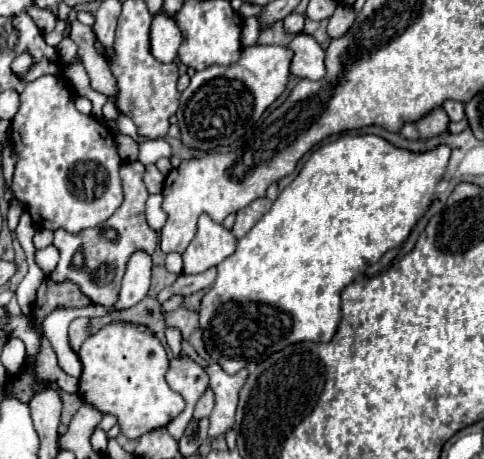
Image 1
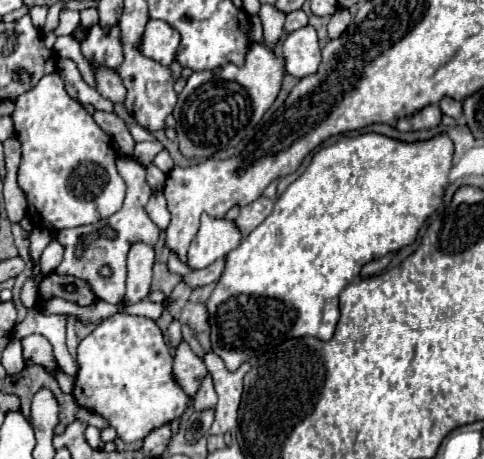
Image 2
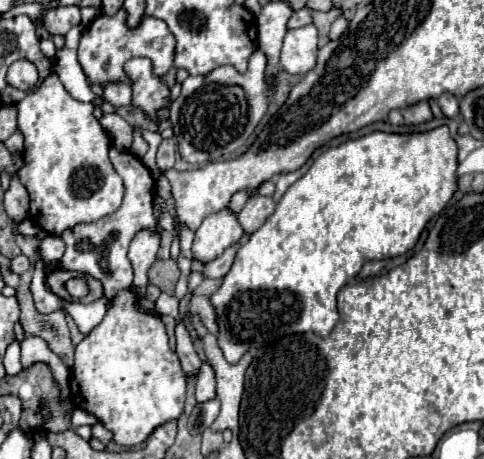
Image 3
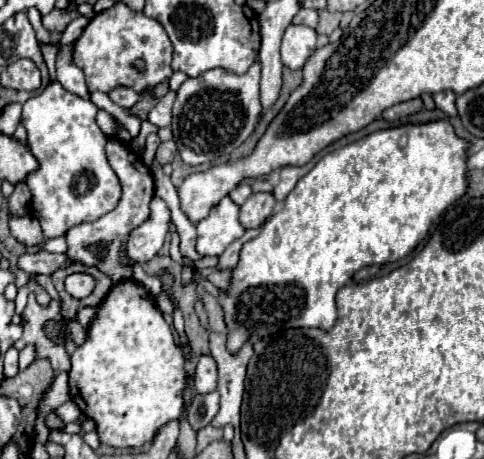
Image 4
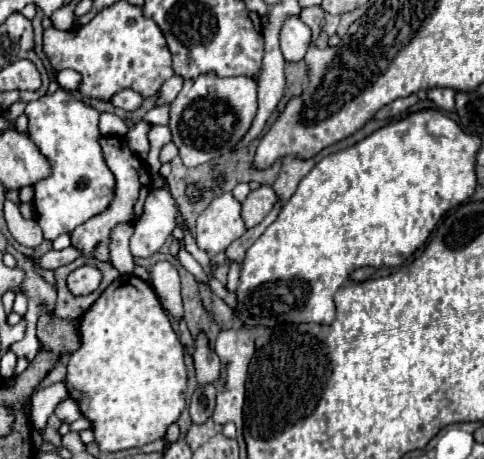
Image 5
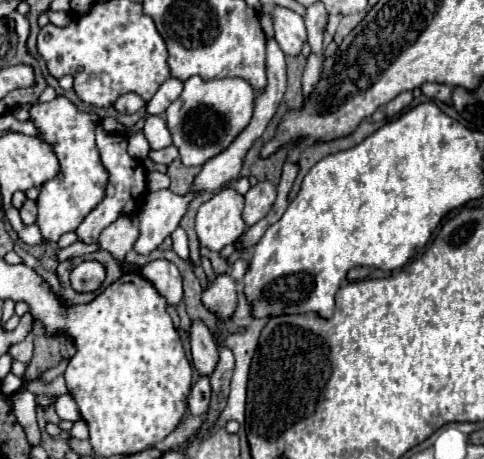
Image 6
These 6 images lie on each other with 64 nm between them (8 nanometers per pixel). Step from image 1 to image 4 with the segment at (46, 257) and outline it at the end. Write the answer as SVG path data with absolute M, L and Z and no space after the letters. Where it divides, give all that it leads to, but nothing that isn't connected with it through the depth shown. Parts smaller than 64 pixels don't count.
M62 236L44 240L44 250L52 252L52 254L62 254L62 252L66 252L66 240Z

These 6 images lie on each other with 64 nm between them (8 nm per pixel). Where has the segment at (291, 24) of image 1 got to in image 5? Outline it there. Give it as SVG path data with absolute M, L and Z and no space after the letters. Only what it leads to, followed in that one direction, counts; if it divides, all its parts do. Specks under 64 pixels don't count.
M312 6L312 8L304 8L302 12L300 12L300 16L298 16L304 24L308 24L310 26L310 30L312 30L312 38L316 40L318 38L318 34L320 34L320 30L322 30L322 20L324 20L324 10L320 8L320 6Z

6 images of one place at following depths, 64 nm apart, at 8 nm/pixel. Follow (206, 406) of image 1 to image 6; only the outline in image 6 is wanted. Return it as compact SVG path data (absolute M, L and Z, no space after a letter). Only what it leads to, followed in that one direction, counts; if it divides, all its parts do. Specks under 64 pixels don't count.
M192 322L190 330L192 342L192 362L200 376L210 376L218 366L218 346L210 334L210 330L200 322Z

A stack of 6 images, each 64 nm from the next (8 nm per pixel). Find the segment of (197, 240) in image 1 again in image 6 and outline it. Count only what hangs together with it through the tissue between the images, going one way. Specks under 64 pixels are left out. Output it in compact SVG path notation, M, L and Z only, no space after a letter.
M224 188L212 200L204 202L196 214L200 246L220 252L224 246L234 244L248 228L242 220L242 208L244 198L232 188Z

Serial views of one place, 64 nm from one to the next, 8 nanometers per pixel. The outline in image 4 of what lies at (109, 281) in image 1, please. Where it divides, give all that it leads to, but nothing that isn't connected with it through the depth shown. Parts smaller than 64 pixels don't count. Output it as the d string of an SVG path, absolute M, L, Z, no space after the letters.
M116 138L108 140L106 154L108 154L108 162L112 170L120 178L122 198L112 212L108 212L106 216L102 216L96 222L82 222L78 226L72 226L64 234L64 238L68 242L68 250L66 250L68 262L96 266L102 274L106 274L112 280L112 286L114 286L122 280L134 278L132 264L128 262L128 256L126 256L126 242L128 242L130 232L138 228L142 222L146 222L150 216L150 200L154 196L154 178L150 174L150 168L142 164L142 158L132 148L126 148L124 144L120 144Z

